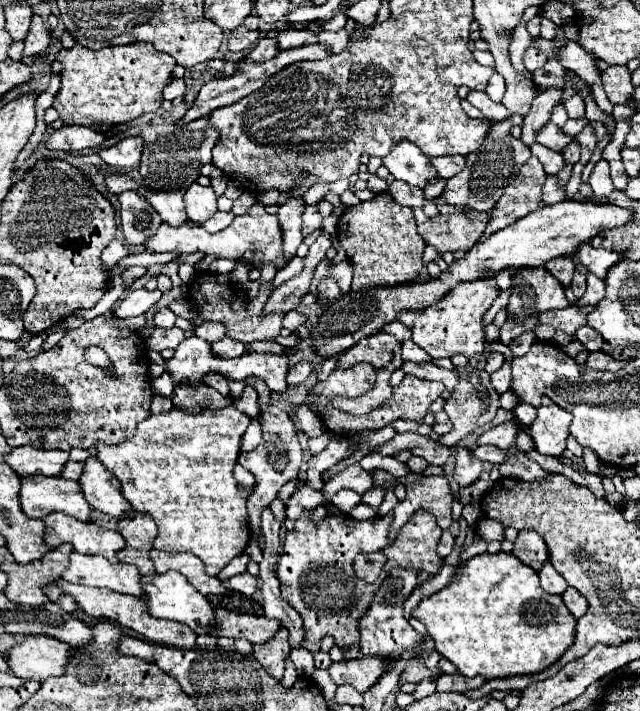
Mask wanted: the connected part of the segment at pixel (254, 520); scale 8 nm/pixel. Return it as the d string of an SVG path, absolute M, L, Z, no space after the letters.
M270 405L266 411L262 411L262 429L264 429L264 437L260 445L254 451L242 453L238 459L238 463L256 477L256 487L252 495L248 497L248 519L250 519L250 529L256 537L262 533L260 529L262 509L276 499L284 483L288 483L292 477L298 475L300 465L302 465L302 447L296 437L296 427L284 409Z

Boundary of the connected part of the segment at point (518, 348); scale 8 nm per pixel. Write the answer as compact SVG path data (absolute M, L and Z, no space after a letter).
M524 333L524 335L516 337L512 343L510 343L513 357L525 355L530 350L530 347L532 347L532 341L536 341L536 335L534 335L534 333Z

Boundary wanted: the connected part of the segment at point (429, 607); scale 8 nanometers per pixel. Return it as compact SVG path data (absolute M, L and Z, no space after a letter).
M504 551L496 555L480 553L460 563L452 581L434 595L424 597L412 611L412 617L426 625L436 643L436 651L452 661L462 675L484 675L486 679L532 675L550 667L572 645L576 633L576 619L566 609L562 597L544 593L538 583L538 573L532 571L532 567L524 567L512 553Z

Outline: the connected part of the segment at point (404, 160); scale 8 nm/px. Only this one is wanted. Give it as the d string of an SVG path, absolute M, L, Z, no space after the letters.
M400 141L400 145L396 145L384 157L384 165L396 179L408 183L410 187L424 189L428 183L440 179L434 165L430 163L430 157L410 141Z

